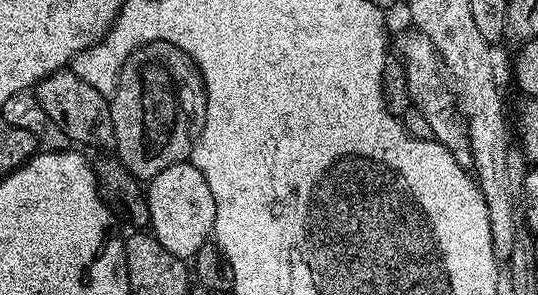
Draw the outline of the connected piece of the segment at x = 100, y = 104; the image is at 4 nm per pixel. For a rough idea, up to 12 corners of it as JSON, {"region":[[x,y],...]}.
{"region":[[59,69],[34,86],[69,142],[115,146],[109,98]]}

